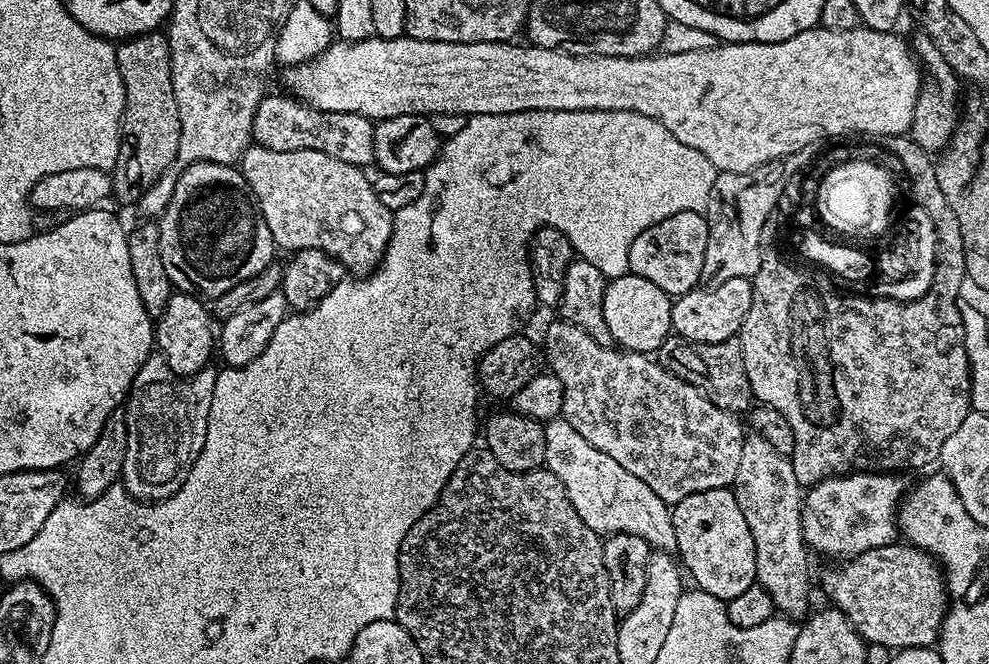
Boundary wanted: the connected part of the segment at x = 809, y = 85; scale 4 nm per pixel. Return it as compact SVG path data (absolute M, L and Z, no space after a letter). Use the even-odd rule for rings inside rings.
M817 26L802 34L794 34L786 42L777 44L730 44L717 43L714 48L706 50L690 50L689 52L665 51L661 54L647 56L571 56L558 48L538 48L521 42L474 42L459 44L458 42L434 42L433 40L413 40L405 34L398 38L382 38L374 35L368 40L349 40L347 42L332 42L324 52L317 54L312 60L294 64L283 69L284 84L295 99L303 100L318 110L331 112L349 112L362 114L367 120L379 122L386 118L394 118L402 114L414 114L431 118L433 114L462 114L463 116L481 116L482 114L514 114L515 112L533 112L534 110L570 110L571 112L637 112L646 118L654 118L678 138L686 146L698 150L716 168L717 173L745 172L761 168L772 160L781 160L784 156L792 156L811 144L819 145L820 140L828 140L831 136L848 136L851 132L869 132L869 137L902 136L911 129L914 118L914 106L920 97L922 83L922 68L918 63L909 41L899 40L895 31L875 32L859 26L850 30L838 30Z

